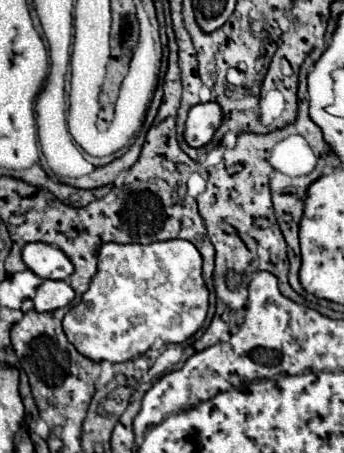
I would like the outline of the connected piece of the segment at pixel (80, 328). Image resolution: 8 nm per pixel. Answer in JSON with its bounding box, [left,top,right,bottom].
[63,240,209,362]

